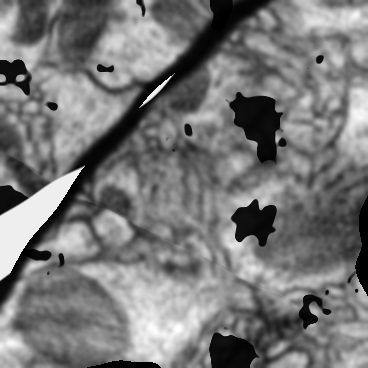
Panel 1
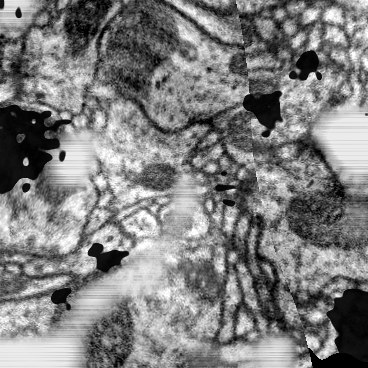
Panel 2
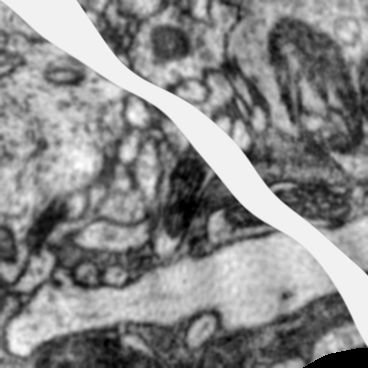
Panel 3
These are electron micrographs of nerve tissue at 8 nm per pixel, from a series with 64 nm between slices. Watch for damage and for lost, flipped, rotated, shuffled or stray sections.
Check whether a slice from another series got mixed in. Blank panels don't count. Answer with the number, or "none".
3

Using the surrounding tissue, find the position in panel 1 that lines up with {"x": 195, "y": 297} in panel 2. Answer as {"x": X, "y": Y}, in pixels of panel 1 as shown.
{"x": 184, "y": 293}

